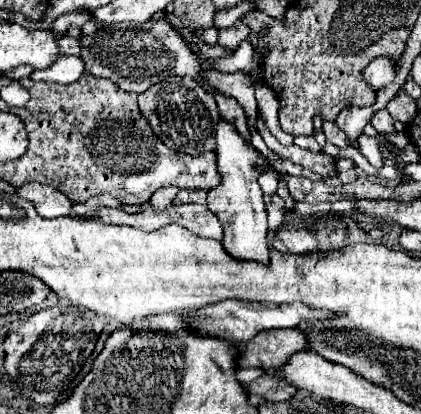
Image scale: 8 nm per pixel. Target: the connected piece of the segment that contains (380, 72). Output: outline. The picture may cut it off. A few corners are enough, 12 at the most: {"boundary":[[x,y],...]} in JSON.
{"boundary":[[390,56],[374,58],[364,70],[372,90],[384,90],[400,70]]}

